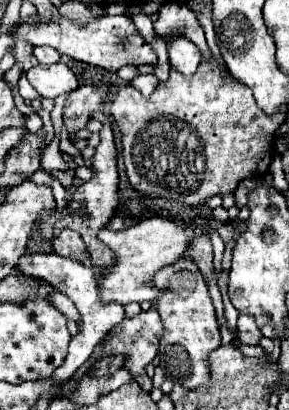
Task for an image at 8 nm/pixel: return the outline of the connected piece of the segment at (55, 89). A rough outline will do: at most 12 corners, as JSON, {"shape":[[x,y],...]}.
{"shape":[[64,63],[36,65],[26,77],[52,99],[78,87]]}

